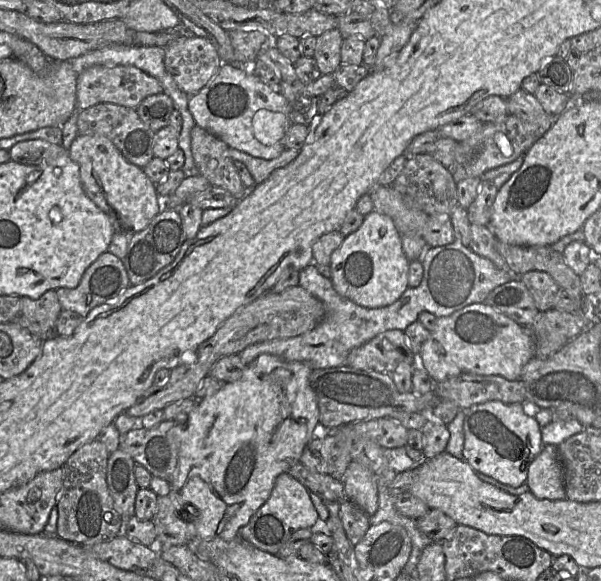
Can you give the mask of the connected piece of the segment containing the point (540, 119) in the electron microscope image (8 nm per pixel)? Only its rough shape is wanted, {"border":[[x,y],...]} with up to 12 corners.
{"border":[[523,88],[506,98],[508,114],[541,138],[552,126],[534,94]]}

